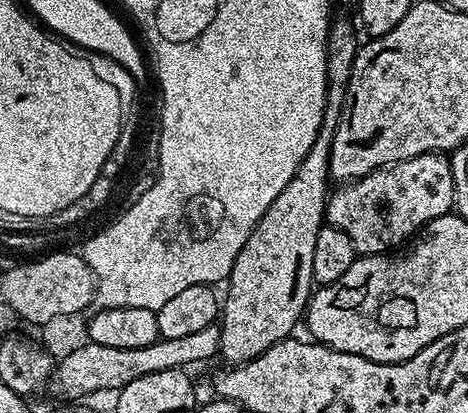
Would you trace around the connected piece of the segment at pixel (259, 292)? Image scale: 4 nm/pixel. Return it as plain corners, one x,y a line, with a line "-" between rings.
334,18
329,25
329,35
325,39
327,45
327,93
325,94
323,119
319,131
316,133
315,141
307,156
300,162
296,169
295,176
287,183
287,186
267,213
258,221
251,237
243,245
239,256
236,257
235,265
232,266
232,273
227,280
227,295
223,297
223,304
219,315
219,326
221,328
220,356
224,357
225,363
236,365
246,363
255,357
262,355
273,344
288,338
296,323
304,316
305,308
309,303
314,288
314,257
315,240
318,231
324,224
325,202
329,196
329,169
331,145
334,141
334,131
338,127
339,113
342,112
345,91
348,89
348,81
351,78
352,63
356,59
359,48
357,41
358,28
349,19

